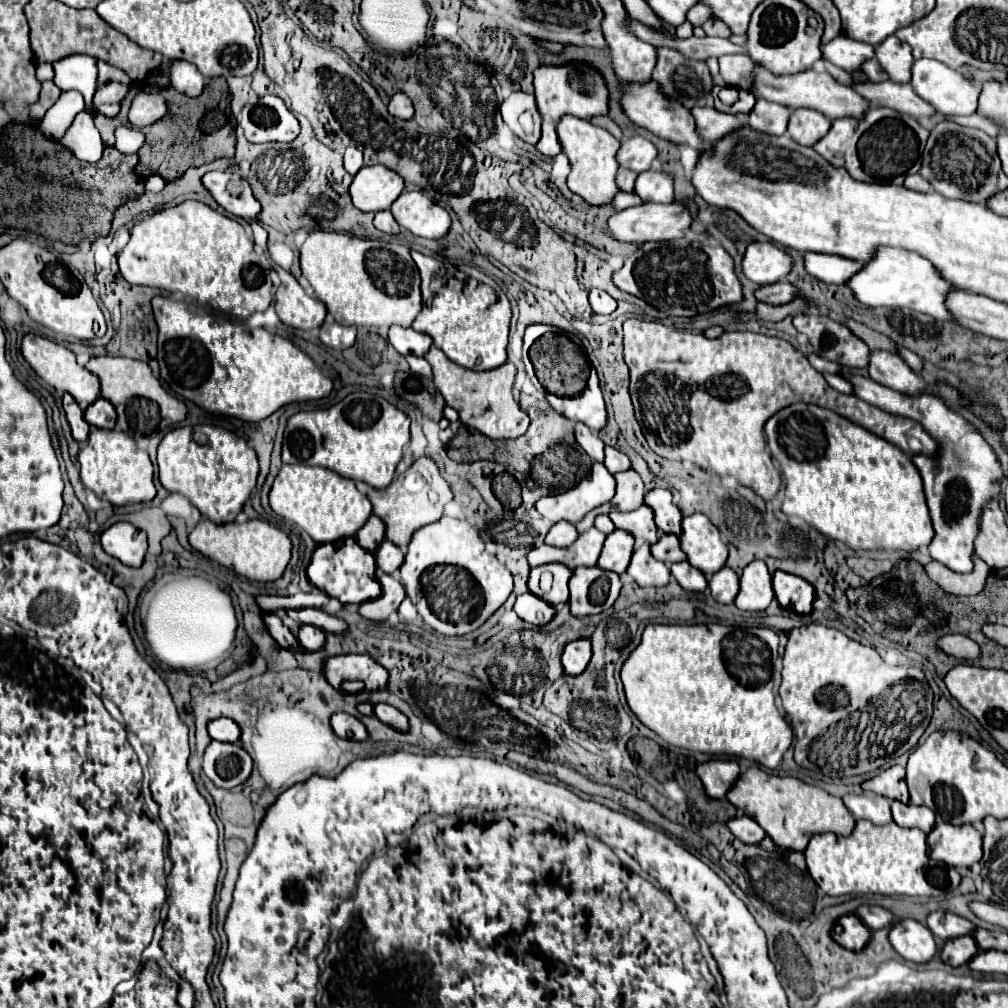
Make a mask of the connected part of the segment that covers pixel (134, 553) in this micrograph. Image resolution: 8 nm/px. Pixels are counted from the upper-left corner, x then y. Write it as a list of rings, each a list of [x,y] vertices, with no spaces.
[[[115,523],[101,535],[103,549],[129,567],[141,567],[147,553],[147,535],[131,523]]]

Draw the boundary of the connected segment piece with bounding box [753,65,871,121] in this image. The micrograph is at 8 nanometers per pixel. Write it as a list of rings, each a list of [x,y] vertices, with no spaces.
[[[757,65],[753,83],[755,83],[755,89],[759,91],[759,95],[767,101],[779,103],[789,109],[799,109],[799,107],[815,109],[815,111],[823,113],[825,117],[829,117],[831,121],[837,121],[843,117],[853,117],[853,119],[861,121],[871,107],[871,103],[867,99],[861,99],[861,95],[853,87],[837,83],[827,71],[819,73],[819,71],[809,69],[809,71],[795,73],[795,75],[771,75],[769,71],[765,71],[763,67]]]

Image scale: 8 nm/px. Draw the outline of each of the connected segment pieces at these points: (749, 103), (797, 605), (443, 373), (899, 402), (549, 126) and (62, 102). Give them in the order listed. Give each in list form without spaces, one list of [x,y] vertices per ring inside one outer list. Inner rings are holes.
[[[715,85],[711,93],[713,93],[713,99],[715,99],[715,109],[721,111],[721,113],[731,113],[731,115],[737,115],[737,113],[749,113],[749,111],[753,109],[753,105],[755,105],[755,97],[753,97],[751,93],[739,91],[739,101],[737,101],[735,105],[727,107],[727,105],[723,105],[723,103],[719,101],[719,97],[717,97],[719,91],[721,91],[721,87]]]
[[[777,571],[773,575],[773,589],[775,597],[785,609],[793,609],[795,613],[811,613],[815,589],[801,577]]]
[[[431,347],[425,353],[425,359],[433,367],[433,383],[443,395],[445,403],[453,407],[459,413],[459,419],[463,425],[469,425],[477,429],[479,433],[491,437],[491,439],[511,439],[511,437],[521,437],[527,427],[529,427],[529,417],[519,409],[511,395],[511,387],[515,381],[515,365],[513,363],[503,363],[497,369],[477,373],[463,369],[455,365],[451,359],[445,357],[437,347]]]
[[[825,375],[829,385],[845,395],[853,395],[853,387],[857,387],[857,397],[881,407],[883,411],[913,417],[919,421],[939,443],[939,453],[935,457],[915,455],[912,457],[913,465],[919,469],[925,485],[927,505],[931,511],[931,521],[935,529],[935,537],[929,545],[931,559],[943,563],[951,571],[957,573],[969,573],[973,569],[971,555],[973,555],[973,539],[977,533],[977,519],[981,513],[981,507],[987,499],[997,499],[1001,485],[997,483],[1001,479],[1001,467],[995,459],[993,449],[983,441],[983,437],[977,433],[977,429],[968,421],[965,421],[956,410],[951,409],[935,395],[923,393],[917,397],[909,397],[905,393],[897,393],[889,387],[883,387],[881,383],[875,383],[869,377],[861,375]],[[944,431],[944,437],[939,437]]]
[[[543,119],[543,129],[541,129],[541,139],[535,145],[537,151],[541,151],[547,157],[555,157],[557,153],[561,153],[561,143],[555,131],[555,123],[551,119]]]
[[[65,91],[59,101],[45,113],[43,121],[39,123],[39,129],[53,139],[59,139],[69,125],[73,123],[75,115],[85,109],[83,95],[79,91]]]

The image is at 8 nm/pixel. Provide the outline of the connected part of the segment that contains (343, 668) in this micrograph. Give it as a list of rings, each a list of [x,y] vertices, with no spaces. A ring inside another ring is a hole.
[[[333,655],[323,661],[323,675],[331,687],[339,689],[345,679],[359,679],[365,683],[367,691],[385,689],[387,671],[375,663],[369,655]]]

